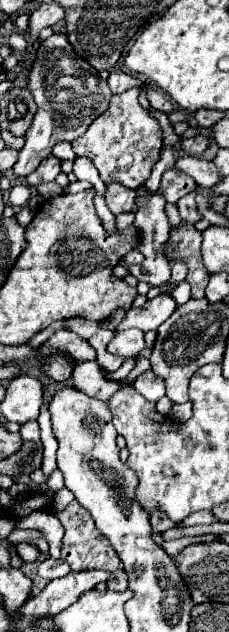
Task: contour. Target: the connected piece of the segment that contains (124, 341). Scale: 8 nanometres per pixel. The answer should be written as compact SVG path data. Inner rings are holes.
M136 328L116 332L112 342L108 344L108 352L122 356L122 358L136 358L144 348L146 348L144 332L140 332Z

